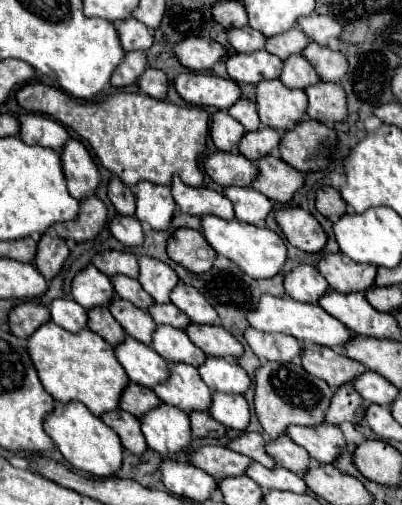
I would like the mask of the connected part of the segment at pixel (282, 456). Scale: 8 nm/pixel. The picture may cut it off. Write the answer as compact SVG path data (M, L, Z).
M282 435L276 441L268 441L266 451L276 459L276 463L280 467L286 467L288 471L294 471L296 475L304 475L310 469L310 457L304 451L304 447L292 443L292 439L288 439L288 435Z

